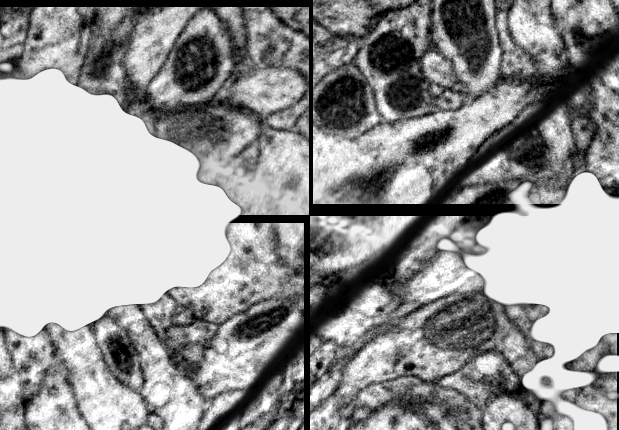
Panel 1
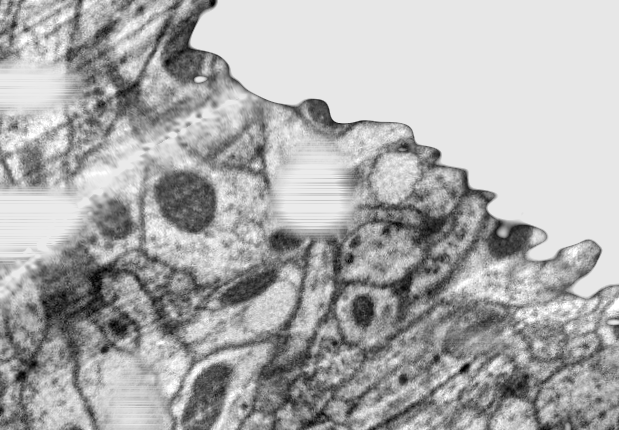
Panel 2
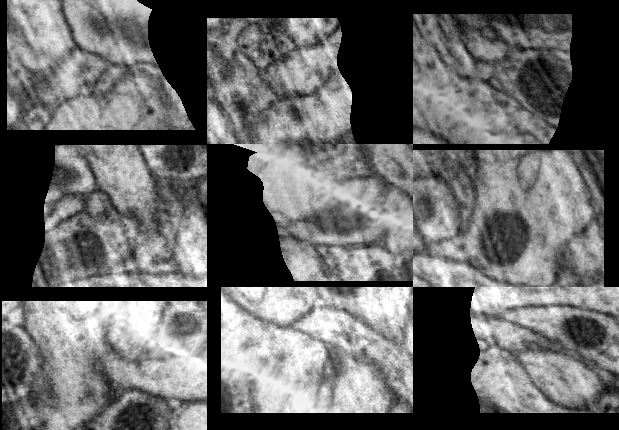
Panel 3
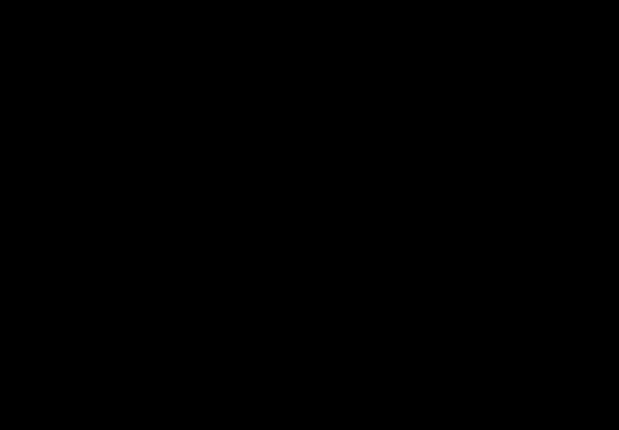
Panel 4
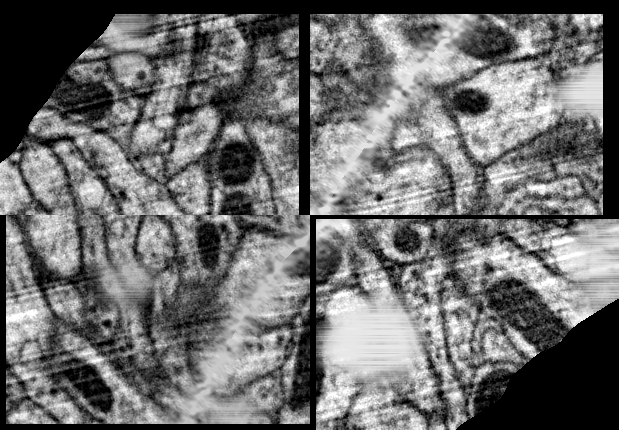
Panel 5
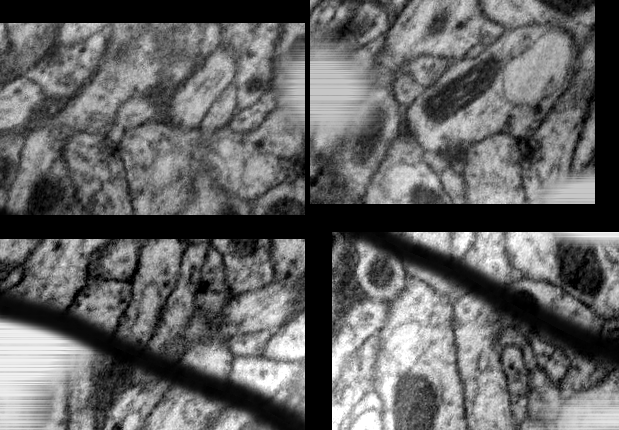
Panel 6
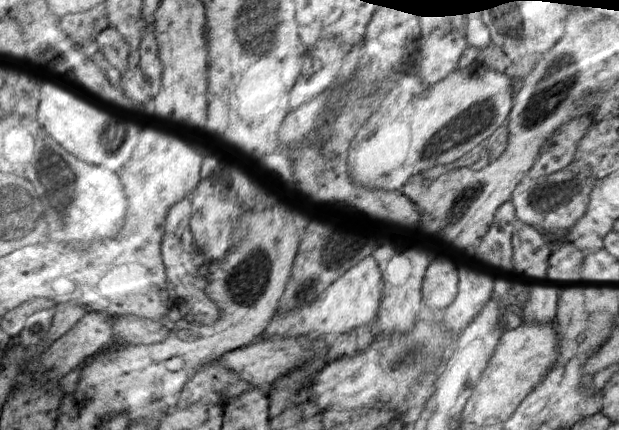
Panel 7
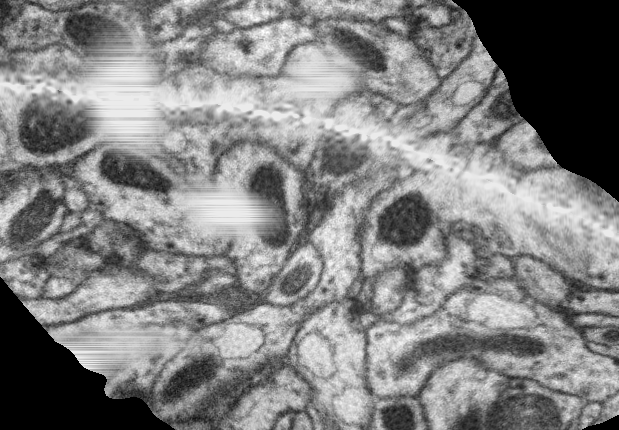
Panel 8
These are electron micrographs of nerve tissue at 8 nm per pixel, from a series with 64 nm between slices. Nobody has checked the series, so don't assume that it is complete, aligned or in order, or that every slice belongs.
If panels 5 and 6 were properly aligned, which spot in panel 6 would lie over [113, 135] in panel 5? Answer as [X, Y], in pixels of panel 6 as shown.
[236, 283]

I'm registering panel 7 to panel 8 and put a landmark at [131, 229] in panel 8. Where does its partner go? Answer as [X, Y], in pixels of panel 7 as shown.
[433, 79]

